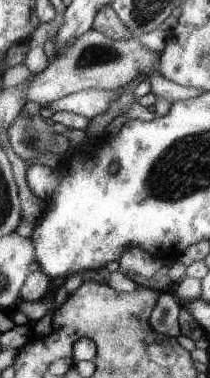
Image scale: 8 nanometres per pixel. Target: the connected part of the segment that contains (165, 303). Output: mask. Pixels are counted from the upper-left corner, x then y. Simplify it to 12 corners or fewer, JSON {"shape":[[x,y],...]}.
{"shape":[[160,292],[150,326],[162,336],[181,334],[181,303],[171,292]]}

